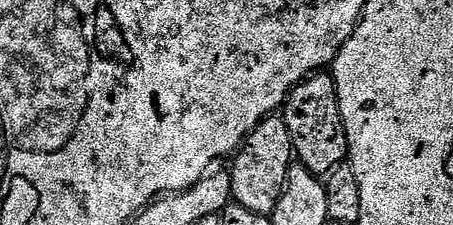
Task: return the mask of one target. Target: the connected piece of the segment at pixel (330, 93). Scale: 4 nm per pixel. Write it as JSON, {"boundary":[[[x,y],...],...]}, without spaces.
{"boundary":[[[320,71],[306,77],[287,97],[287,104],[281,110],[283,122],[289,127],[293,139],[295,157],[316,175],[330,175],[348,160],[347,136],[335,94],[335,78],[330,72]]]}

